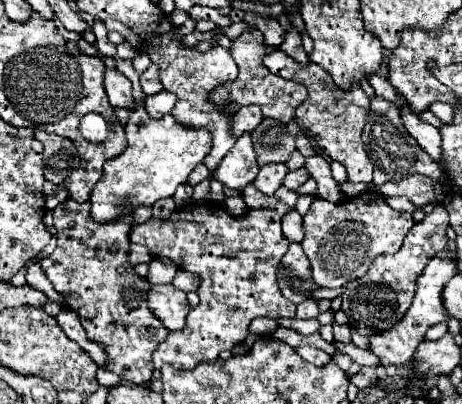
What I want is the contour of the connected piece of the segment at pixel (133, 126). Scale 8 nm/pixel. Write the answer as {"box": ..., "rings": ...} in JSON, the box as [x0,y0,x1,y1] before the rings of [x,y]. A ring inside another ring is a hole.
{"box":[92,59,212,223],"rings":[[[118,59],[116,68],[130,79],[138,107],[132,111],[126,123],[128,147],[124,149],[124,153],[104,163],[104,175],[92,191],[92,219],[96,223],[110,223],[114,219],[120,219],[122,215],[128,215],[130,211],[136,211],[138,207],[152,207],[158,199],[172,197],[176,187],[180,183],[186,183],[190,171],[204,159],[212,145],[212,137],[204,127],[184,127],[172,115],[152,119],[142,104],[146,95],[141,89],[140,75],[135,71],[133,61]]]}

